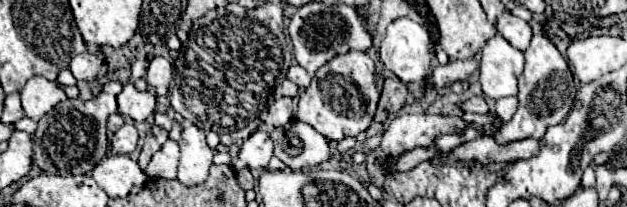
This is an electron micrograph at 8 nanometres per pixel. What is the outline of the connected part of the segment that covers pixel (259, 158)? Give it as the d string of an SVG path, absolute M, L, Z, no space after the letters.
M256 130L250 138L244 140L238 156L232 160L232 168L238 172L242 168L248 170L262 170L268 166L274 150L274 142L270 140L270 134L264 130Z

